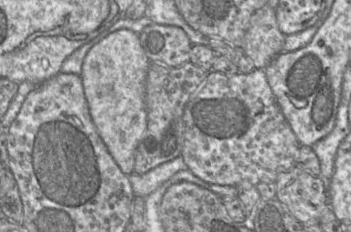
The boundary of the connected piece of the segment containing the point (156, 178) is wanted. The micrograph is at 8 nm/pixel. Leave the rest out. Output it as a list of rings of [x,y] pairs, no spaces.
[[[180,156],[149,170],[144,174],[127,175],[135,196],[147,197],[178,171],[186,169]]]

